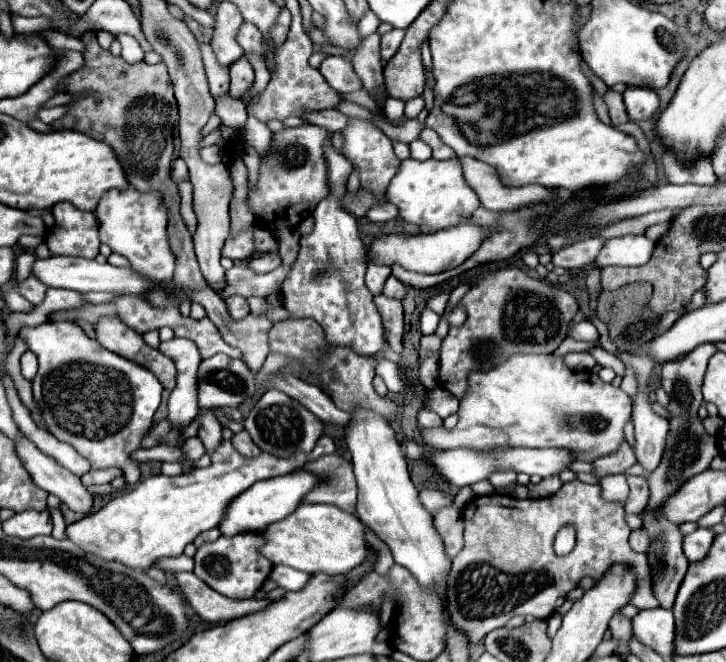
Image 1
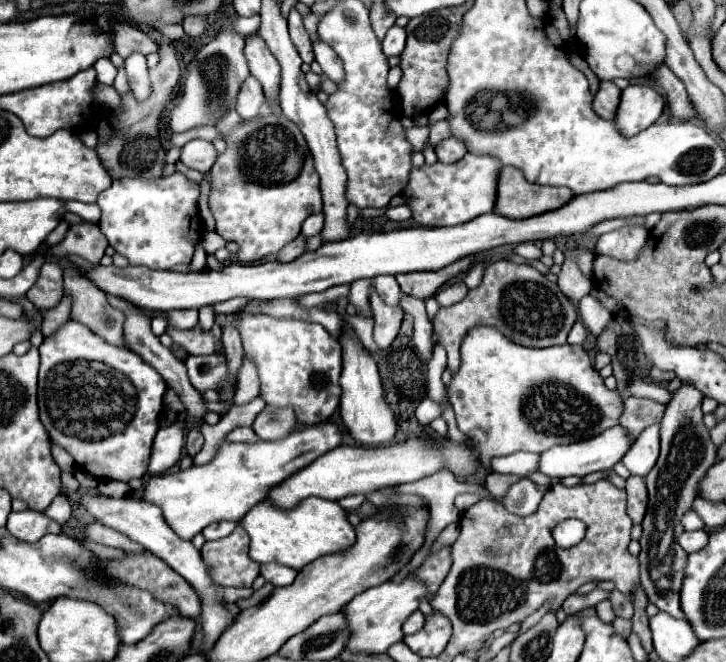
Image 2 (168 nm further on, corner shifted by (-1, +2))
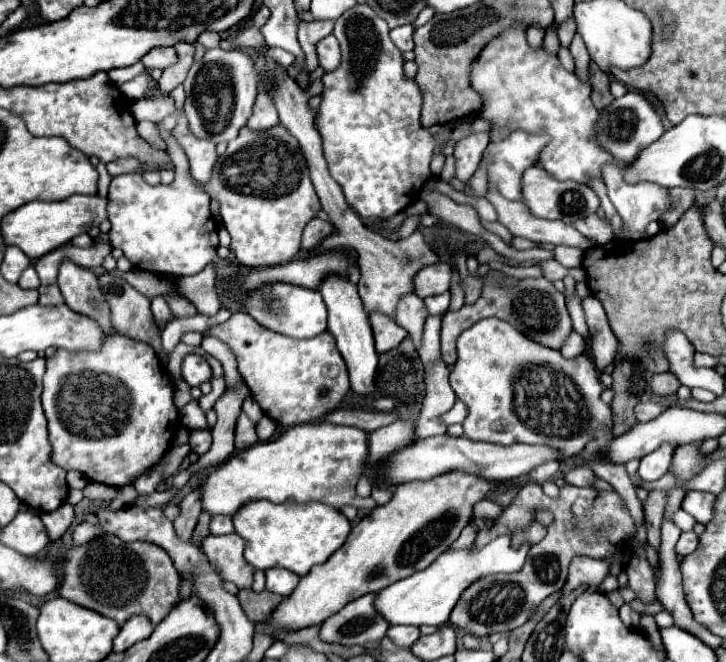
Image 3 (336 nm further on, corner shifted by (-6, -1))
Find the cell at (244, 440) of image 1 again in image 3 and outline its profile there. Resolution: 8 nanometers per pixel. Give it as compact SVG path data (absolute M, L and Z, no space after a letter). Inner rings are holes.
M240 413L238 423L236 423L236 449L244 451L256 443L258 443L256 425L246 417L246 413Z

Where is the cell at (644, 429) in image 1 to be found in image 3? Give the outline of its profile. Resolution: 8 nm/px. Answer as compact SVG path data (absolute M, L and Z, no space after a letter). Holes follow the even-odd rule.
M662 445L662 449L656 449L650 455L642 457L638 475L644 481L656 481L656 479L660 479L662 475L666 475L670 471L672 455L674 455L674 447L672 445Z

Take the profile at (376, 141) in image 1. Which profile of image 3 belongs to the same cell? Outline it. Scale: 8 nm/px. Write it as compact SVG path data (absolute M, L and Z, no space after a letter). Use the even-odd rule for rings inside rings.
M356 5L348 9L336 23L334 35L342 49L340 67L322 77L322 101L316 111L316 129L322 137L324 157L328 161L328 171L334 181L342 187L348 205L360 217L390 219L408 205L412 205L424 183L430 179L430 161L436 151L436 141L428 129L420 123L422 111L422 91L414 79L404 75L402 51L392 43L390 29L368 5Z

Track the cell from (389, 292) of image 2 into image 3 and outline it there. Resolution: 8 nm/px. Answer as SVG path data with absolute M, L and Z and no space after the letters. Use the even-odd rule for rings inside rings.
M418 295L402 297L402 303L398 303L396 321L398 321L398 325L402 325L408 331L416 349L420 347L420 341L422 341L422 329L424 329L426 317L428 317L428 309Z

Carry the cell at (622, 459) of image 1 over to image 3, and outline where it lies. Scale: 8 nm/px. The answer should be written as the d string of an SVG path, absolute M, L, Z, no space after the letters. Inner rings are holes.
M646 401L646 403L638 403L636 407L634 407L634 413L636 413L636 417L638 417L638 421L650 421L650 419L654 419L654 417L658 417L660 413L664 411L664 407L660 407L658 403L652 403L652 401Z

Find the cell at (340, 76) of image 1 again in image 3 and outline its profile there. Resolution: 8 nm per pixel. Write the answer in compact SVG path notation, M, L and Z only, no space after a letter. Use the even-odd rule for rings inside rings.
M328 35L318 43L318 59L320 59L320 67L324 71L334 71L338 67L340 45L334 35Z

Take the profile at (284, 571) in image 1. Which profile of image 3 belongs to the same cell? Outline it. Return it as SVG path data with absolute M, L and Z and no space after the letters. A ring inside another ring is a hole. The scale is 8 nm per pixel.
M274 567L274 569L266 571L266 589L272 593L278 593L278 595L284 595L284 597L296 589L298 581L300 581L300 577L296 573L290 573L288 569Z

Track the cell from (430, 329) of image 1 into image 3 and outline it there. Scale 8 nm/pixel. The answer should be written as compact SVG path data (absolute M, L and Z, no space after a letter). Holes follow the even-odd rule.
M450 291L440 293L440 295L430 295L424 301L426 301L430 315L442 315L448 309L448 303L450 303Z

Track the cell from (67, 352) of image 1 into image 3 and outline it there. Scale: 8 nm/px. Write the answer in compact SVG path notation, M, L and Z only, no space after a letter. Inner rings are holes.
M124 335L108 337L98 353L66 353L58 349L54 357L46 359L42 407L48 419L52 463L64 471L80 471L90 481L115 487L128 485L134 475L156 465L170 449L180 425L180 411L174 405L174 381L162 369L150 345Z

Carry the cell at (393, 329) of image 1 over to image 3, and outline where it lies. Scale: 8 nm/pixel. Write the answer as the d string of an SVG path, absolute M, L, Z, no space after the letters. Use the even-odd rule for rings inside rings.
M372 313L370 323L372 323L378 353L386 353L386 351L394 349L408 335L406 329L402 329L396 321L390 321L388 317L382 317L380 313Z

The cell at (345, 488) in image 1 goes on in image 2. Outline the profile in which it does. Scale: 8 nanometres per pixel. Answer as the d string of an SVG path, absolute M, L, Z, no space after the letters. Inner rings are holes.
M353 494L353 496L345 496L345 498L339 500L339 504L341 504L345 510L355 510L355 508L359 508L363 502L365 502L365 496L363 496L363 494Z

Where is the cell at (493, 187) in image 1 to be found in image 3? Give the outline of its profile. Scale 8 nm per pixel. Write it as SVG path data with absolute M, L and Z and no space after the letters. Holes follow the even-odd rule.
M538 165L530 167L524 173L524 177L522 177L522 189L524 189L524 201L530 207L532 215L542 217L542 219L544 217L560 217L564 223L572 225L578 219L594 215L596 209L600 207L600 201L598 201L596 193L588 185L576 183L576 181L558 181L558 179L554 179L550 173L546 173Z

